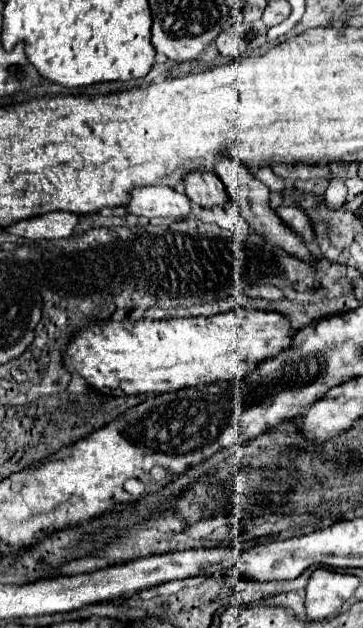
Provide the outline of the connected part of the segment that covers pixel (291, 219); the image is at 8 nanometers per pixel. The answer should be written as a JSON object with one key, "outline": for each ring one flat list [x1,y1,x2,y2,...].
{"outline":[[291,205,291,207,279,207,275,211,283,223,287,223,297,235,301,235,305,239,305,243,315,241,315,233,311,231,311,219,307,219,307,213,303,211,303,207,299,205]]}

